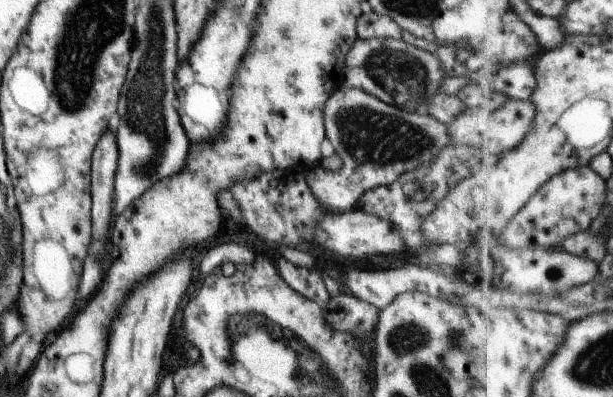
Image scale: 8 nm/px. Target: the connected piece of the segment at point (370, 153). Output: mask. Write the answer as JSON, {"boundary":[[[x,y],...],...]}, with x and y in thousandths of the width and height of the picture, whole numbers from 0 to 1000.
{"boundary":[[[555,219],[532,249],[527,277],[527,325],[530,348],[537,353],[546,388],[556,401],[558,423],[548,431],[529,426],[529,433],[522,438],[522,423],[514,421],[496,436],[496,443],[509,489],[514,494],[514,504],[529,519],[535,534],[542,534],[542,529],[548,529],[548,534],[551,529],[555,534],[571,531],[594,481],[615,469],[635,466],[654,438],[688,421],[700,421],[703,408],[716,390],[719,375],[731,360],[739,358],[729,312],[715,307],[708,295],[685,290],[679,282],[662,282],[662,277],[625,259],[592,227],[564,224],[561,219]]]}

